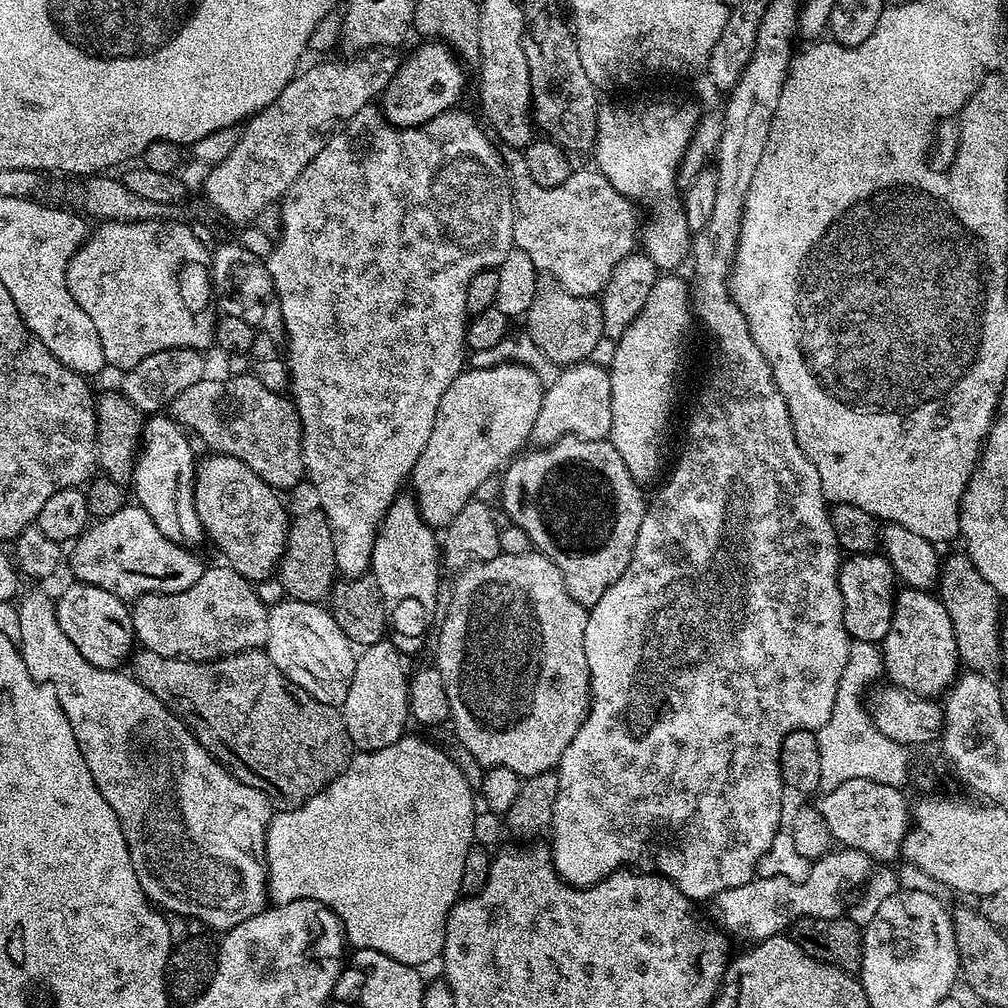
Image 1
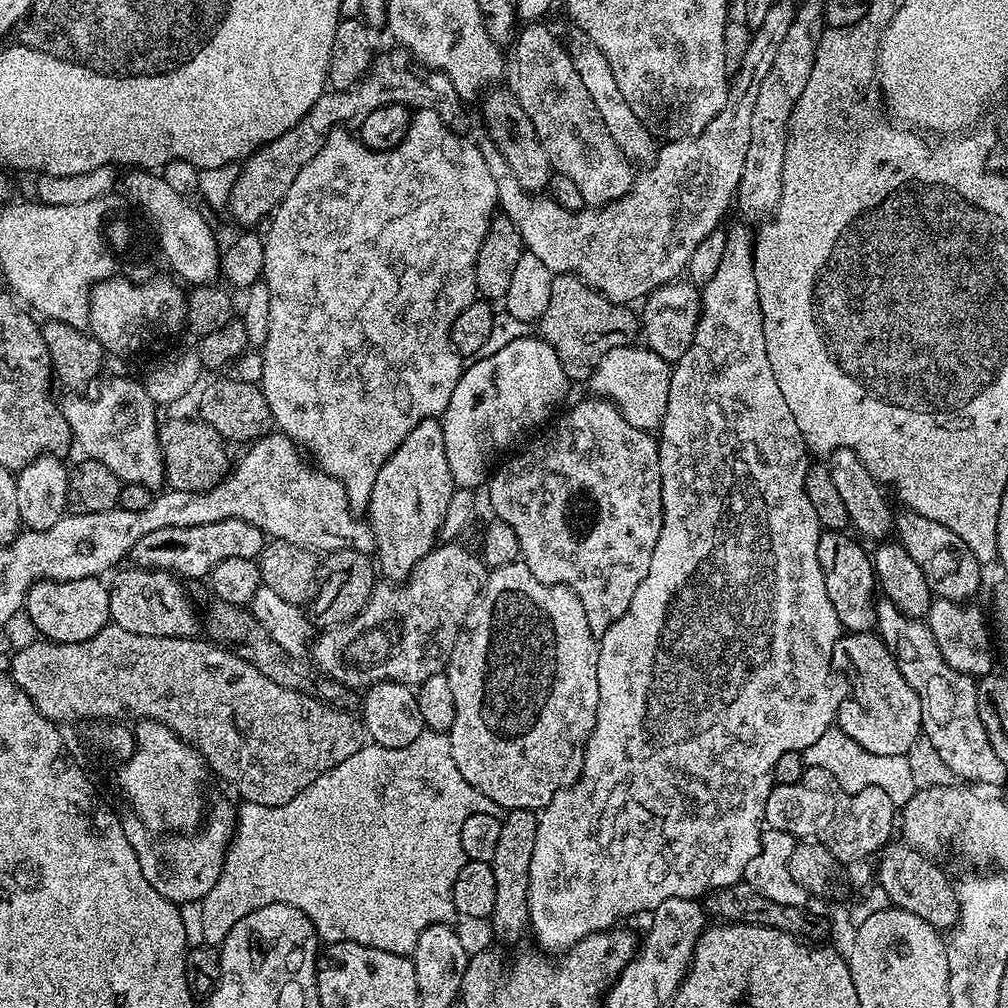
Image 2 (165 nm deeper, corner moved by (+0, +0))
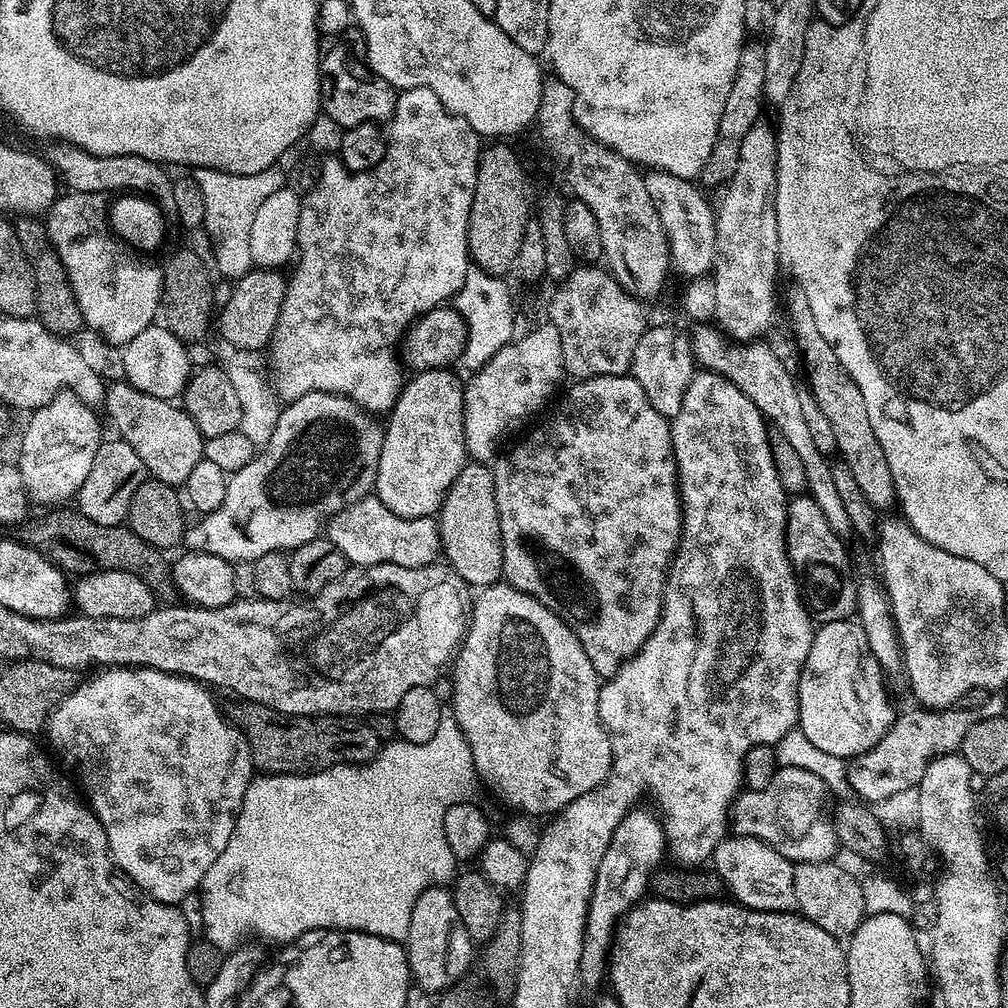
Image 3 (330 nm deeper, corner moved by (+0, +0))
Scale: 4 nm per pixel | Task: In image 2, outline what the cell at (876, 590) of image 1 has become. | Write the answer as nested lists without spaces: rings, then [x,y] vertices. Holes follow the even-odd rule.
[[[824,530],[818,538],[818,562],[826,582],[826,598],[830,598],[830,603],[834,605],[834,614],[838,614],[841,629],[848,632],[872,632],[876,627],[878,599],[876,571],[872,569],[869,549],[864,549],[865,545],[859,539],[844,535],[848,534],[840,530]]]

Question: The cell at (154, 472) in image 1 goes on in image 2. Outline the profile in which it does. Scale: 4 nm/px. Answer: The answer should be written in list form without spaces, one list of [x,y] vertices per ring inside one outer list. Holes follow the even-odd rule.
[[[112,376],[104,385],[101,383],[95,389],[96,396],[87,400],[87,395],[72,394],[69,400],[62,404],[62,411],[66,422],[72,431],[75,443],[80,443],[83,455],[90,460],[101,460],[124,484],[140,483],[151,490],[165,487],[164,459],[160,449],[160,424],[156,420],[158,405],[151,400],[139,379],[131,380],[128,376]]]

